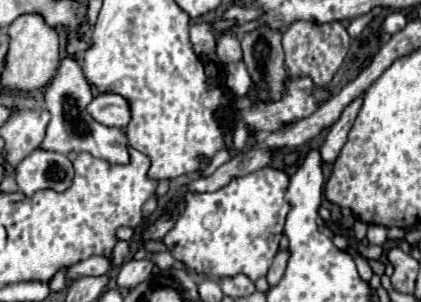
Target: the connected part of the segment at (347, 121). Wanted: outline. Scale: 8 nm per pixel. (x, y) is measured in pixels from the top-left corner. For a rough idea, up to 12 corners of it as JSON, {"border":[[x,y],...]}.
{"border":[[362,97],[344,109],[320,149],[322,163],[332,163],[346,143]]}

